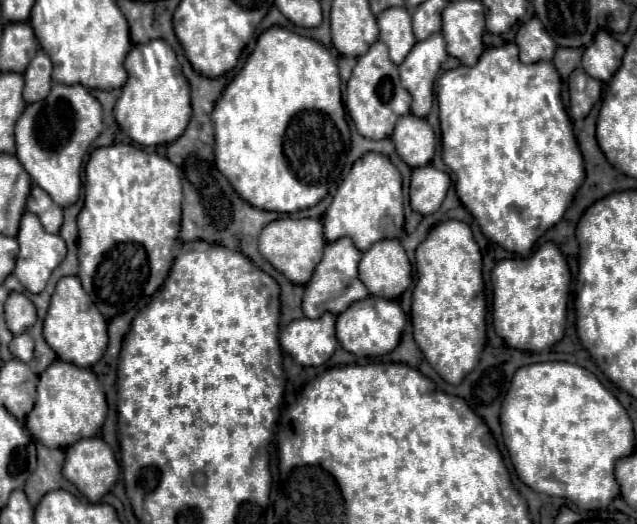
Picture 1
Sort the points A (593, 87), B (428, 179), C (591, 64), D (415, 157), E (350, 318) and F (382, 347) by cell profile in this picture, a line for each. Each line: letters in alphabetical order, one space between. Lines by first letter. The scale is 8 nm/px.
A
B
C
D
E F

